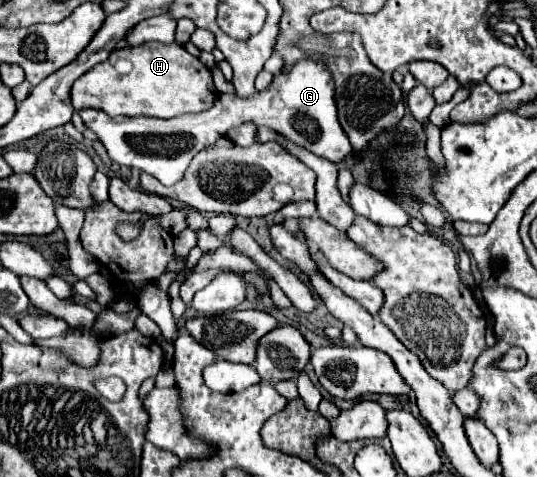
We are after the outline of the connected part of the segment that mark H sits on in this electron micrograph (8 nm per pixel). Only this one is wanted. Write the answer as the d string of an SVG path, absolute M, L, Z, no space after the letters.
M142 43L138 47L114 49L110 57L92 67L90 73L78 77L70 89L74 111L100 109L110 117L118 115L148 115L172 119L186 113L208 111L218 97L210 69L182 45L172 43Z

